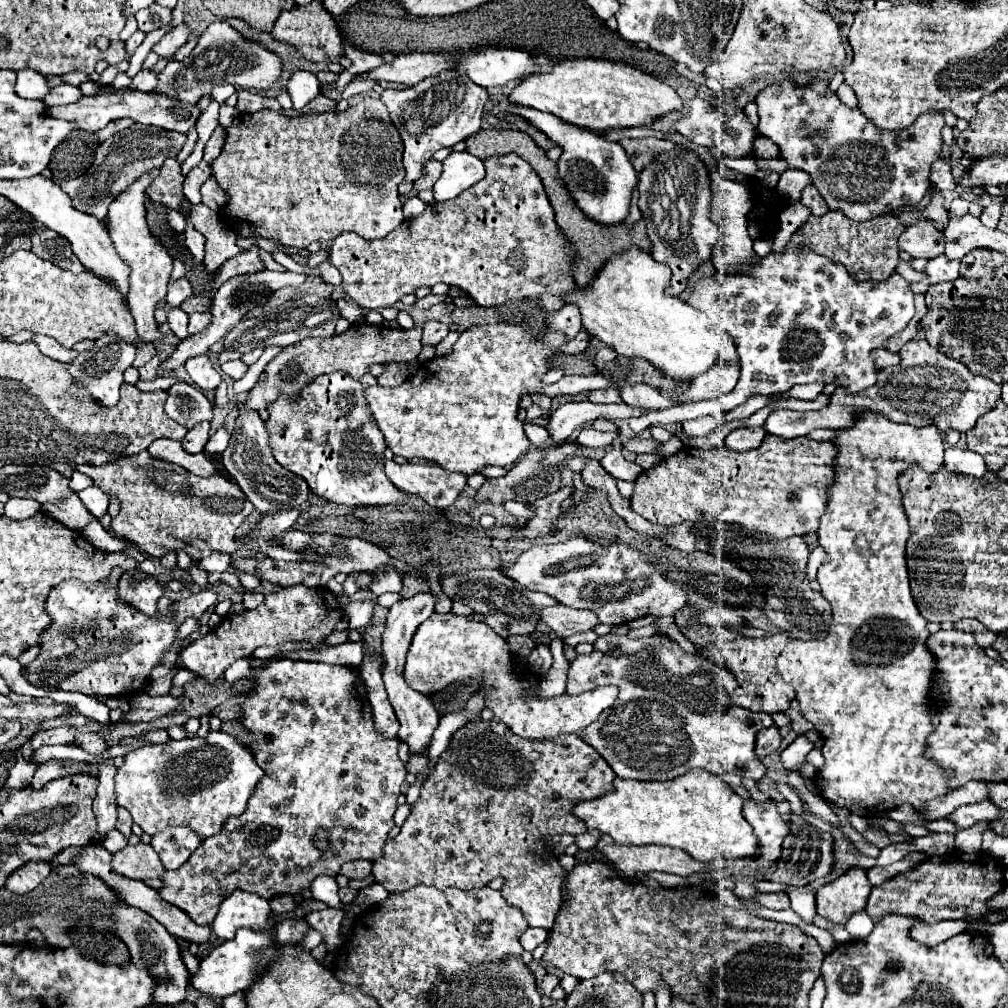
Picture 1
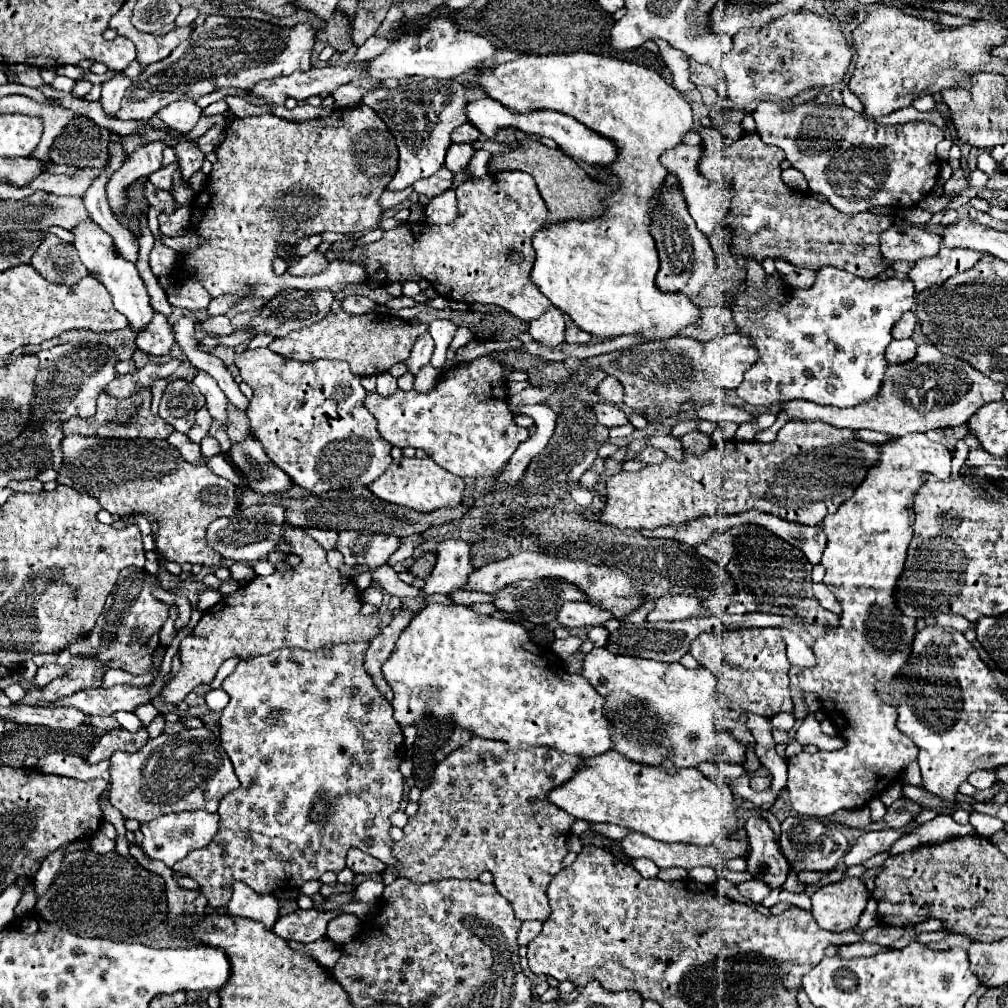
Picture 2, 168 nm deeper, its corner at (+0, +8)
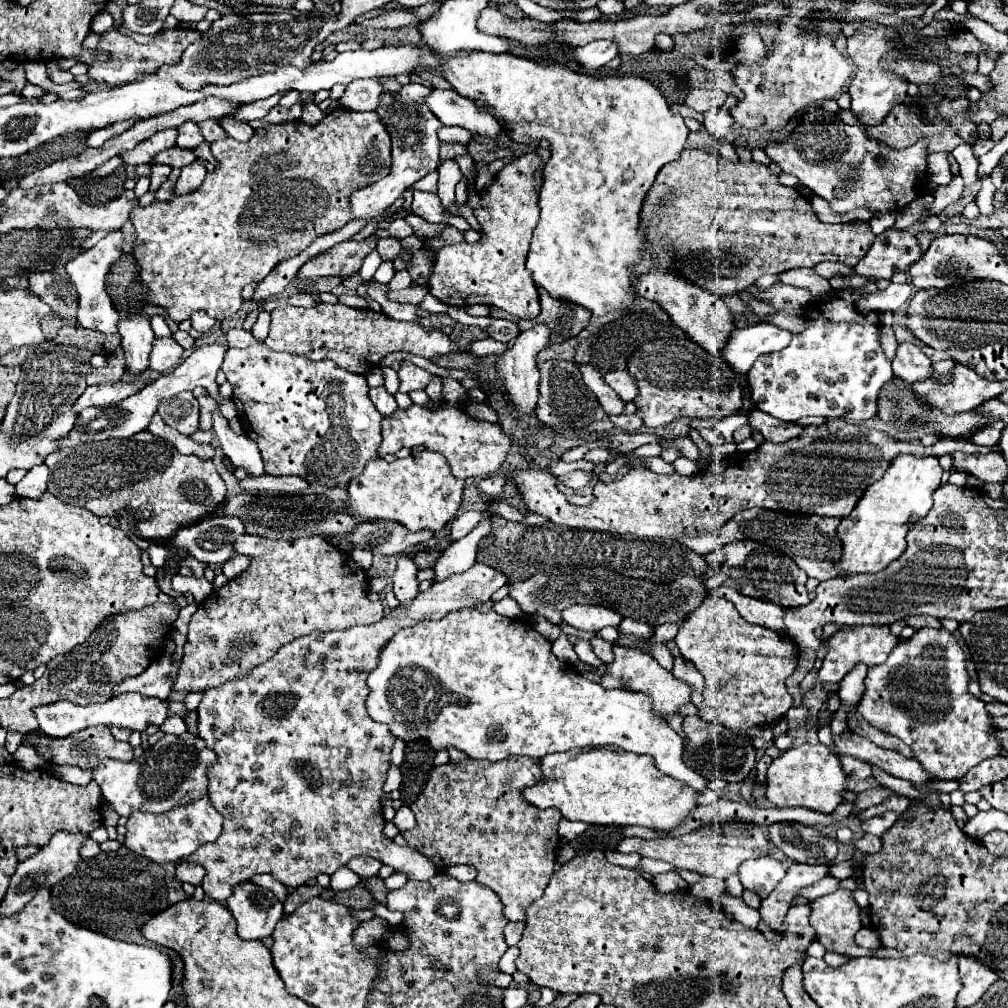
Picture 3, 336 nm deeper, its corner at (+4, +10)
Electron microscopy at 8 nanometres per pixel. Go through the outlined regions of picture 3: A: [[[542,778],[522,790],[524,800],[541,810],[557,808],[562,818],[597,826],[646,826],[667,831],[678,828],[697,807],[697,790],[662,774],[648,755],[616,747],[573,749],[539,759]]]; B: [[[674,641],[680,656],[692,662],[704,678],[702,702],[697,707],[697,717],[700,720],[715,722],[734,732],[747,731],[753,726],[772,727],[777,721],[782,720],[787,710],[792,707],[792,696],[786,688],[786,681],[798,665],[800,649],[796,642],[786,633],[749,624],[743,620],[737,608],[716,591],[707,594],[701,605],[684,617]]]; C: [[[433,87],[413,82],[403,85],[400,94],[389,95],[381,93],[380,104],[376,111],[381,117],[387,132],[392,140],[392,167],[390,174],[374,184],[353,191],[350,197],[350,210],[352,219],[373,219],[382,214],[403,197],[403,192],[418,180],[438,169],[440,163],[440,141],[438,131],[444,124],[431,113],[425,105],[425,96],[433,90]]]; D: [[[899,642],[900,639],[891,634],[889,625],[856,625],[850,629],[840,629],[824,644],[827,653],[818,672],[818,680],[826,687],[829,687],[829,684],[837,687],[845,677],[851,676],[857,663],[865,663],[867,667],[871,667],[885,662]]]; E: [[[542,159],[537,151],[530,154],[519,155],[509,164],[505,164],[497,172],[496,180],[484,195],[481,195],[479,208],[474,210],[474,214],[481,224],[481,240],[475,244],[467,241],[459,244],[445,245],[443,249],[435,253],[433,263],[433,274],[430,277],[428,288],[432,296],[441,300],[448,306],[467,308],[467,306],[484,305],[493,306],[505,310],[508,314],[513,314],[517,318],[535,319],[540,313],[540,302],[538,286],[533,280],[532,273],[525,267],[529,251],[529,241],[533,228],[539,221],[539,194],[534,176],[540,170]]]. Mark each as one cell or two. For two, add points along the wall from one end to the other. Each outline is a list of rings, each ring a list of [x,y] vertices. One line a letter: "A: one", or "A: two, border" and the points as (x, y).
A: one
B: one
C: one
D: one
E: one

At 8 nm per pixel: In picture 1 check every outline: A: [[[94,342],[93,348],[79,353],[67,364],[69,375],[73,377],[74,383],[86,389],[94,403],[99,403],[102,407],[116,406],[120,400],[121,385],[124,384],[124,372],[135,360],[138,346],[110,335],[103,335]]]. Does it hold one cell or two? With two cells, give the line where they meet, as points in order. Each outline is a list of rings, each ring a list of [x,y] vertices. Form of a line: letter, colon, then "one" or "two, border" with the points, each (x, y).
A: one

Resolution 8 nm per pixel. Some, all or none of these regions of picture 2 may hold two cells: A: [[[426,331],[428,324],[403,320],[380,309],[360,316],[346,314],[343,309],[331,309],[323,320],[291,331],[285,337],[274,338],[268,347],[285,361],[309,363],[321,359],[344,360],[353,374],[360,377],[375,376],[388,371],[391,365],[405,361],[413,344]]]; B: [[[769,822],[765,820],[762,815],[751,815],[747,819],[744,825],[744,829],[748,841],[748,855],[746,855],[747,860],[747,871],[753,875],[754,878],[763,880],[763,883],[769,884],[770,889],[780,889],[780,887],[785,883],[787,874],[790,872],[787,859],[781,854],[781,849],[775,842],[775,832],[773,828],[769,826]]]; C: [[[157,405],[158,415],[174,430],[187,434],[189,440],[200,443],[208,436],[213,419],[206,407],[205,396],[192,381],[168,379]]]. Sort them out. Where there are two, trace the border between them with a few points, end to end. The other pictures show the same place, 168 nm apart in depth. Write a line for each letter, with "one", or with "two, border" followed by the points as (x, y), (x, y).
A: one
B: one
C: two, border (205, 407), (201, 407), (196, 412), (195, 421), (187, 433)

